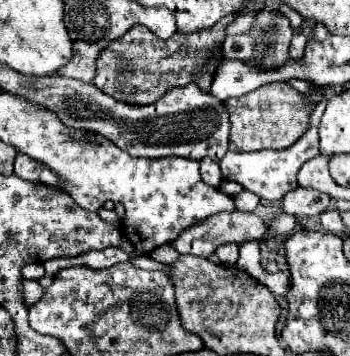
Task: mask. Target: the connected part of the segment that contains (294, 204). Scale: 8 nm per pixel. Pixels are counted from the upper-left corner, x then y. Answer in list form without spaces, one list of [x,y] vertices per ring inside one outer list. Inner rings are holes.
[[[293,189],[283,197],[283,211],[293,217],[309,217],[309,215],[321,215],[331,207],[331,199],[325,193],[319,193],[315,189]]]

